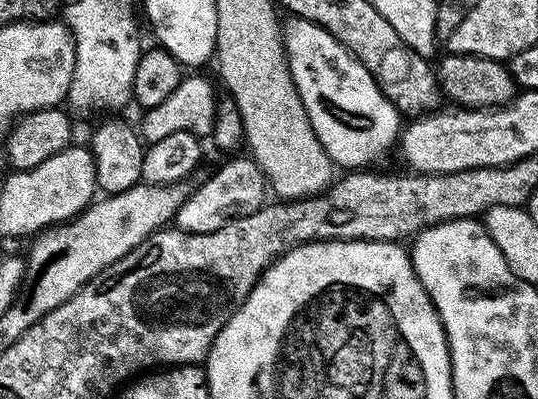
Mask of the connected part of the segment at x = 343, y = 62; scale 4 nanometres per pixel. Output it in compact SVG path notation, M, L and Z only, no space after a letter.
M289 17L282 26L284 35L284 51L288 57L290 76L298 88L298 96L306 108L306 116L310 116L310 124L328 153L328 157L340 168L364 168L376 164L383 154L393 153L402 133L402 115L395 104L378 88L374 76L367 70L346 47L326 28L314 24L305 18Z

